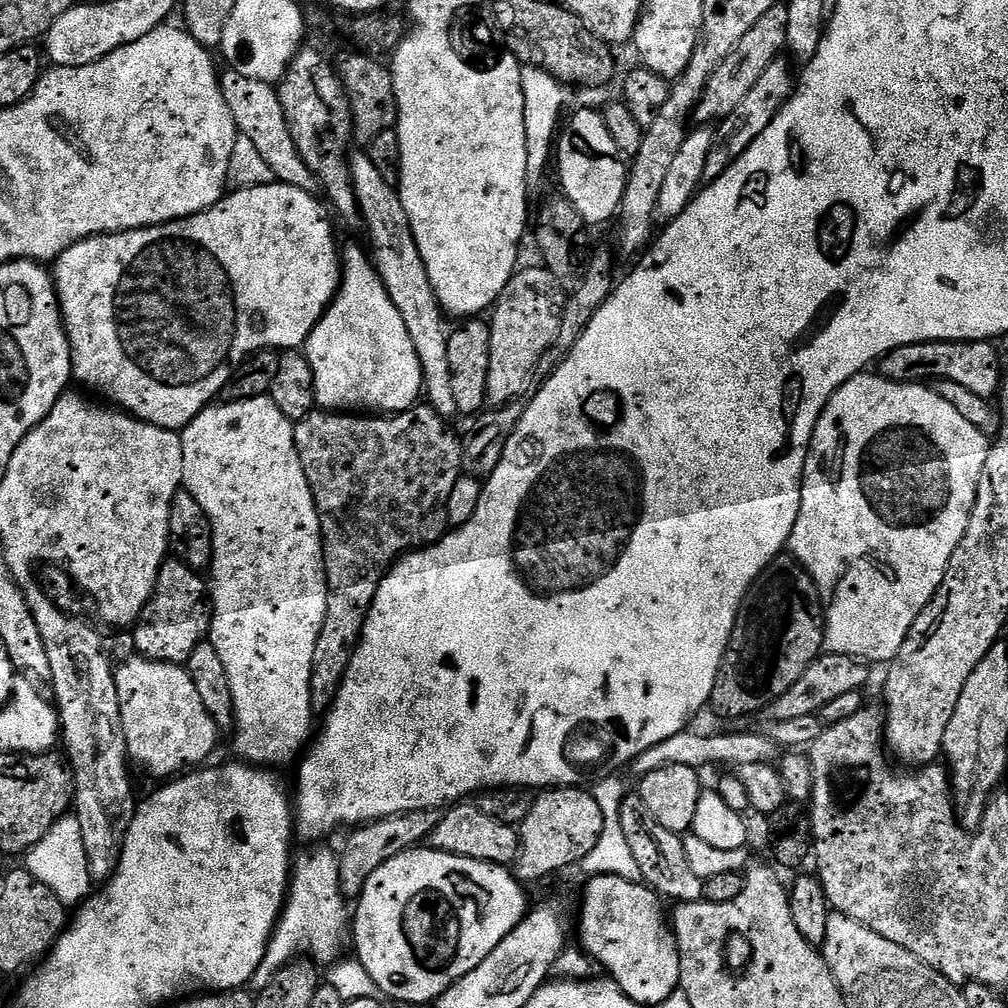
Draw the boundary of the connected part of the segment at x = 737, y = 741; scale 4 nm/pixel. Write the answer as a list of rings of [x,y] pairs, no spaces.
[[[685,730],[659,743],[656,747],[646,750],[634,762],[637,775],[644,775],[661,769],[664,765],[690,766],[697,770],[704,770],[707,764],[733,764],[735,769],[751,764],[766,764],[775,761],[781,755],[782,749],[775,744],[767,734],[758,736],[754,732],[728,732],[725,736],[703,736],[700,732]]]

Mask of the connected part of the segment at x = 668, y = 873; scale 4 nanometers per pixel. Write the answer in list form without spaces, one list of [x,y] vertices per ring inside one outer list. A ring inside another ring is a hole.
[[[639,794],[625,795],[620,811],[622,830],[626,833],[626,843],[638,861],[643,883],[654,889],[661,897],[669,896],[672,902],[691,902],[703,897],[704,881],[699,880],[686,862],[686,850],[683,839],[677,833],[666,830],[649,816]]]

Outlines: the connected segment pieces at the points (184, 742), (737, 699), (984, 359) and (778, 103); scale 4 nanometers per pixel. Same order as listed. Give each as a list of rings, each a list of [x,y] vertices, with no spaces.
[[[137,654],[125,664],[115,665],[114,673],[117,696],[120,699],[122,710],[122,730],[126,734],[129,757],[135,763],[137,760],[152,776],[172,778],[183,773],[185,769],[192,770],[211,761],[208,759],[211,758],[212,751],[216,748],[218,729],[214,718],[210,718],[202,697],[198,695],[198,690],[194,686],[194,678],[190,678],[185,665],[145,660],[143,656]]]
[[[781,554],[762,570],[759,580],[752,583],[752,588],[745,596],[739,614],[736,615],[736,625],[728,639],[728,649],[720,663],[720,669],[714,682],[710,708],[728,720],[736,720],[739,716],[752,716],[755,712],[763,713],[825,651],[824,625],[826,623],[826,604],[822,593],[812,580],[812,575],[796,563],[791,555]]]
[[[927,340],[887,352],[879,361],[878,372],[885,380],[894,380],[897,384],[928,382],[928,379],[958,382],[958,386],[966,386],[966,390],[991,401],[997,395],[1002,379],[996,350],[997,345],[987,340]]]
[[[784,58],[770,62],[770,66],[766,66],[765,72],[762,74],[762,78],[758,78],[758,82],[746,93],[742,106],[737,106],[734,114],[719,121],[718,127],[715,129],[716,137],[710,146],[710,155],[706,160],[705,181],[717,180],[733,162],[742,158],[742,154],[746,154],[746,150],[752,145],[754,138],[758,138],[758,134],[762,134],[762,130],[766,130],[766,126],[770,126],[770,122],[774,122],[776,115],[784,109],[784,104],[792,96],[793,91],[794,72],[792,76],[791,66],[784,61]]]

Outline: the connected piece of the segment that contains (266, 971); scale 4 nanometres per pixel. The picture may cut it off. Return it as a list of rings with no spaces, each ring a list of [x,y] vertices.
[[[316,846],[313,852],[308,852],[305,856],[297,855],[294,860],[294,867],[290,877],[290,887],[286,897],[283,912],[276,926],[276,931],[272,934],[272,939],[268,941],[268,949],[258,970],[252,975],[250,984],[256,990],[261,990],[270,986],[271,980],[291,962],[301,955],[303,948],[309,948],[313,952],[317,961],[322,960],[326,966],[331,966],[345,955],[344,951],[350,948],[350,908],[346,905],[345,897],[340,894],[340,858],[335,851],[328,848]]]

